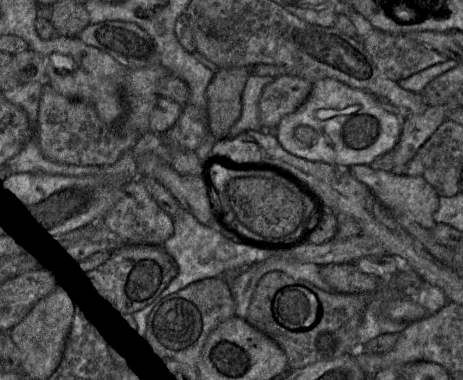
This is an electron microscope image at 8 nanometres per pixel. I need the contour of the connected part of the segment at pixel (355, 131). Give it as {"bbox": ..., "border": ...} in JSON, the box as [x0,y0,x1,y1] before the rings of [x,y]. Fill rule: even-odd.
{"bbox":[274,78,402,167],"border":[[[324,78],[313,82],[305,102],[280,120],[274,134],[282,147],[295,156],[350,167],[369,165],[376,157],[391,151],[398,142],[402,121],[401,117],[384,109],[370,93],[332,78]],[[320,109],[327,109],[330,118],[318,119],[316,112]],[[300,126],[307,126],[314,131],[313,143],[307,140],[306,135],[302,141],[296,137],[295,130]]]}

